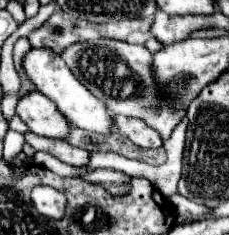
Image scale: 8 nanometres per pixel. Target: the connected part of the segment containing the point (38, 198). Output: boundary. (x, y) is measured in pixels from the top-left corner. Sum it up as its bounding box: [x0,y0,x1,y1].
[31,186,67,218]

